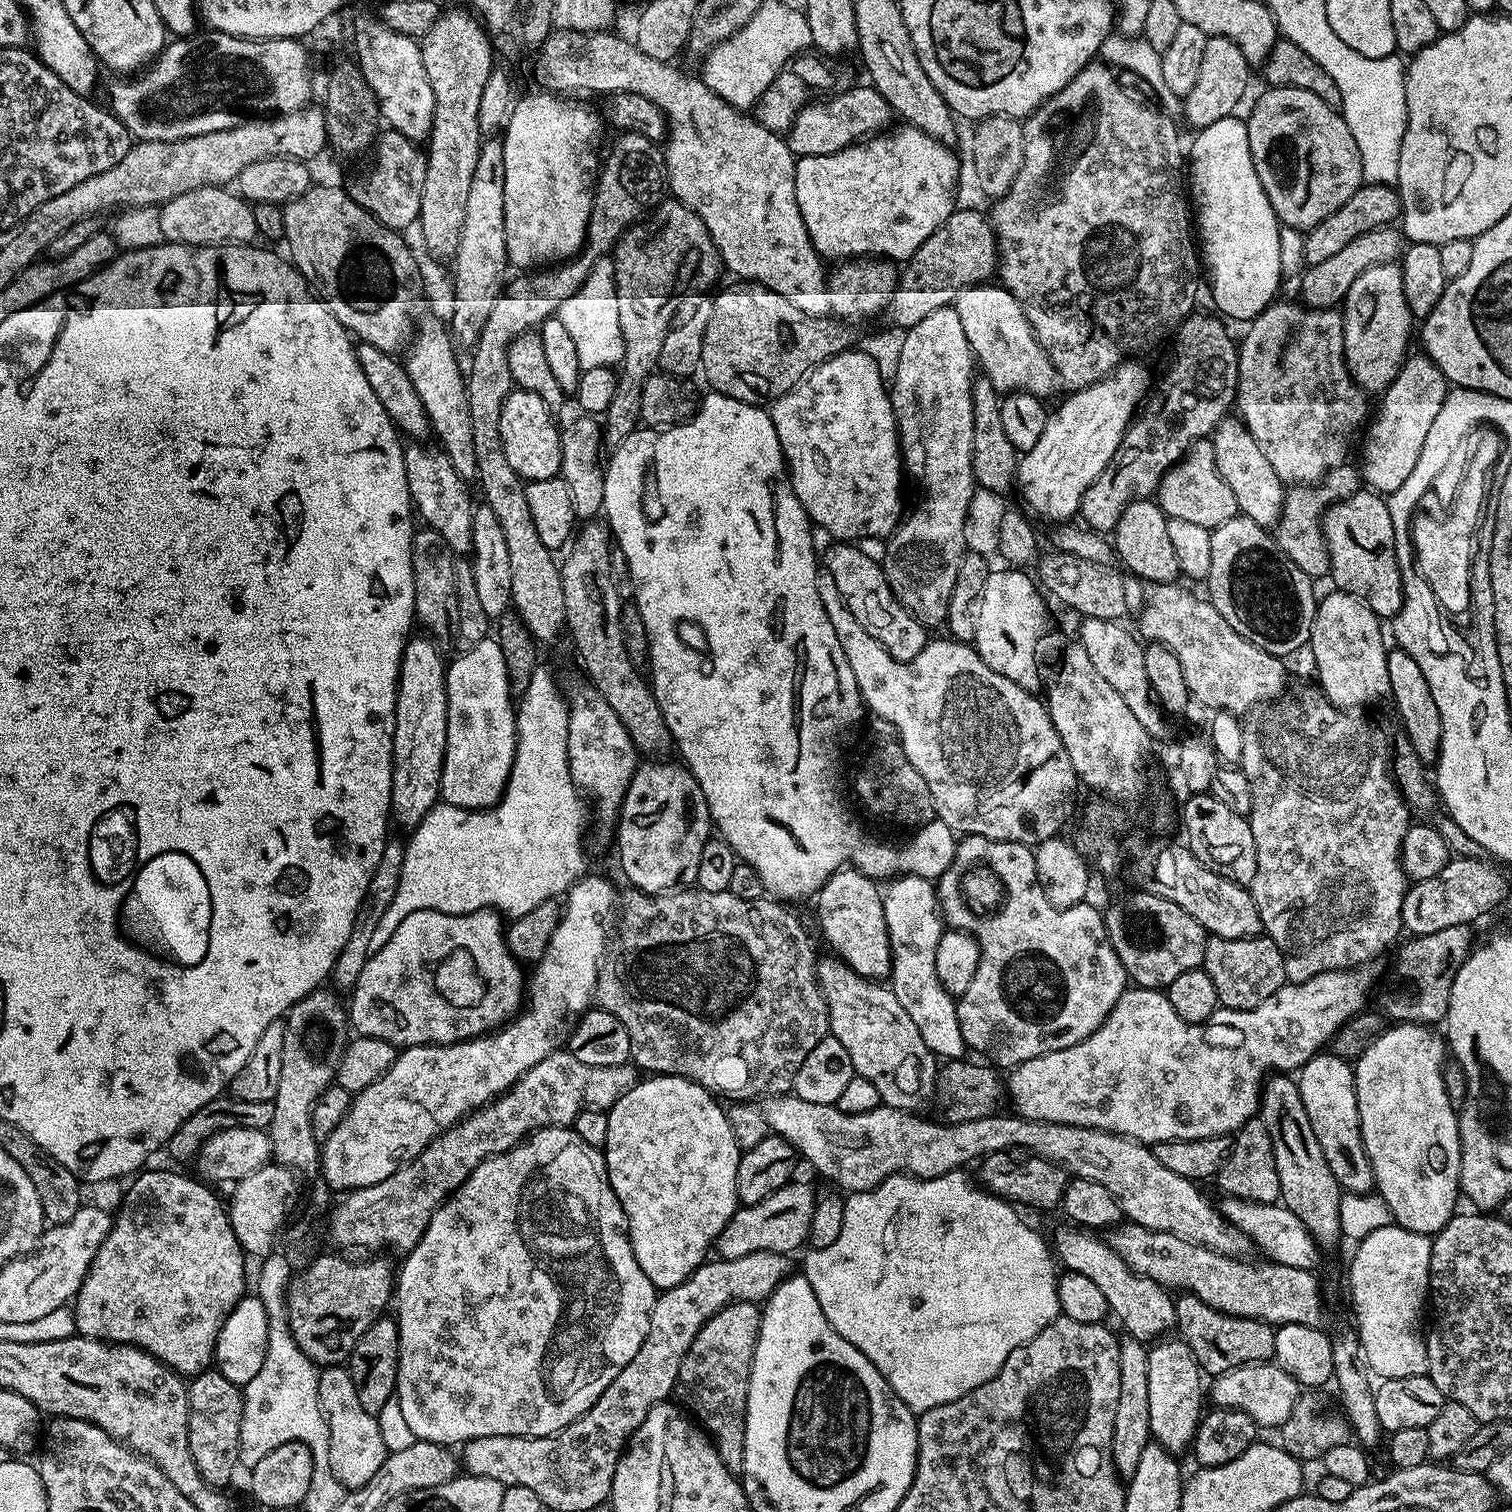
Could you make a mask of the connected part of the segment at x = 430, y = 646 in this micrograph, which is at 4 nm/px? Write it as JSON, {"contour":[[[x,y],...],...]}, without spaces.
{"contour":[[[413,635],[404,646],[404,653],[400,659],[400,679],[396,685],[396,717],[394,718],[394,750],[392,751],[392,816],[400,824],[405,824],[408,830],[416,827],[422,822],[422,818],[440,800],[440,779],[442,778],[442,766],[444,765],[444,755],[446,754],[446,722],[448,721],[448,691],[446,682],[448,673],[446,671],[446,659],[442,653],[441,645],[427,635]]]}

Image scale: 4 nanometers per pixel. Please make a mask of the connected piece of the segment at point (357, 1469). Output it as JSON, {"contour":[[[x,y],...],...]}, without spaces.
{"contour":[[[329,1364],[319,1369],[320,1377],[318,1378],[318,1402],[322,1414],[326,1418],[326,1426],[330,1434],[330,1468],[331,1477],[337,1480],[344,1487],[344,1490],[361,1488],[378,1474],[378,1466],[388,1456],[388,1447],[382,1442],[382,1430],[380,1421],[375,1416],[371,1416],[362,1406],[361,1399],[358,1398],[358,1386],[354,1386],[354,1378],[349,1374],[347,1367],[338,1364]]]}

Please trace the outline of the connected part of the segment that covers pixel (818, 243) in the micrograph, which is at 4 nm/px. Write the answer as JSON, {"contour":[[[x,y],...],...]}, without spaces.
{"contour":[[[908,126],[905,132],[892,132],[877,134],[869,139],[862,140],[858,144],[852,144],[848,148],[838,150],[834,154],[825,156],[801,156],[796,162],[796,197],[798,198],[798,210],[802,214],[802,222],[806,222],[806,230],[810,234],[812,244],[825,261],[843,261],[845,258],[883,258],[889,262],[907,262],[911,256],[950,218],[950,214],[957,207],[956,204],[956,179],[960,176],[960,164],[956,161],[956,152],[948,148],[942,142],[938,142],[925,132]]]}

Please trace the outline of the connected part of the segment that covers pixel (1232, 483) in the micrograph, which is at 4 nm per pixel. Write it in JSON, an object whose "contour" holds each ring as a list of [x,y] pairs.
{"contour":[[[1226,418],[1210,439],[1214,446],[1218,470],[1230,490],[1234,490],[1234,498],[1238,498],[1239,515],[1258,522],[1258,526],[1263,528],[1271,529],[1279,525],[1280,511],[1284,509],[1286,485],[1278,478],[1278,474],[1274,474],[1274,466],[1266,462],[1262,450],[1258,450],[1258,444],[1248,433],[1244,421],[1239,418]]]}

